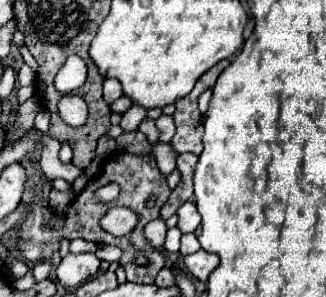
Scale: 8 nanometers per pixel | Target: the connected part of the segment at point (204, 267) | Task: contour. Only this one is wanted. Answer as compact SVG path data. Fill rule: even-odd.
M196 251L192 255L184 257L184 265L188 269L190 275L194 275L200 281L208 281L208 275L218 267L218 257L214 253L206 253L206 251Z

